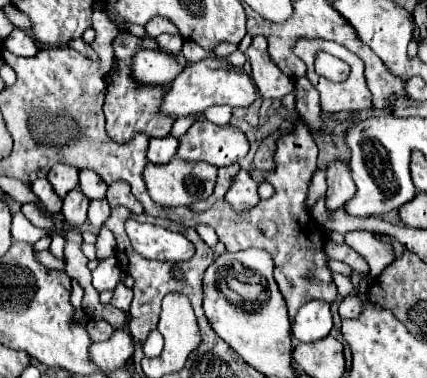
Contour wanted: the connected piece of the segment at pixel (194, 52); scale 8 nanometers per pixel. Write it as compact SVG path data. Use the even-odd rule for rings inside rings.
M187 40L184 42L182 47L182 54L189 61L197 62L204 58L217 58L216 55L202 55L202 47L200 47L194 41Z

